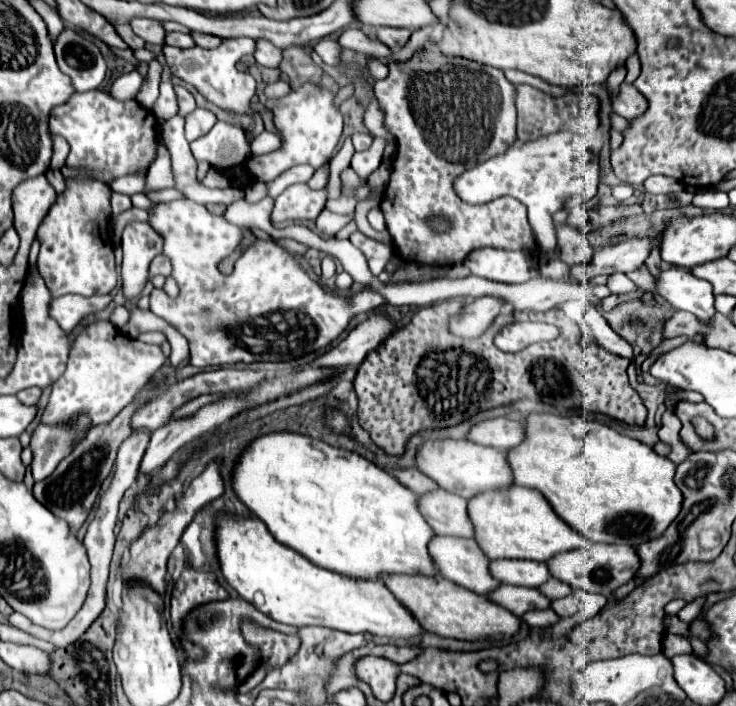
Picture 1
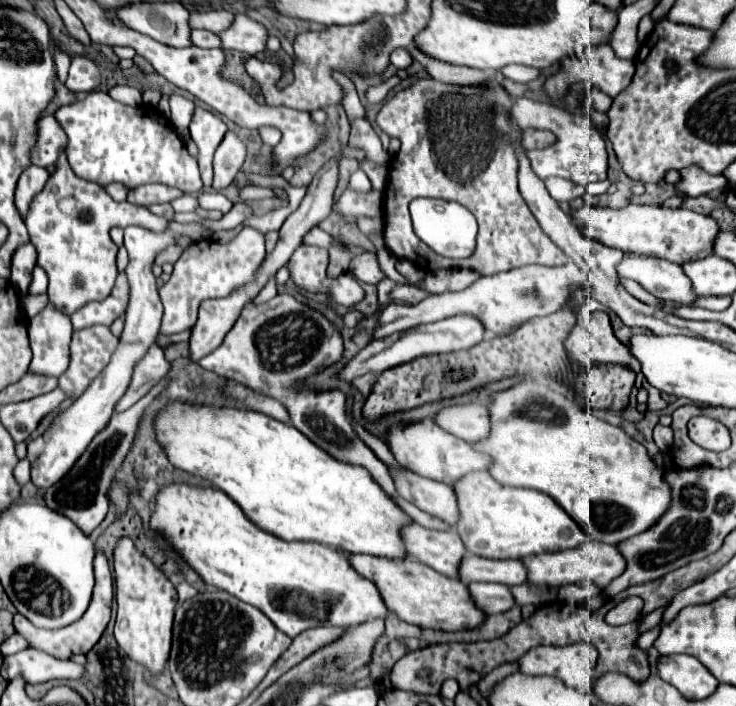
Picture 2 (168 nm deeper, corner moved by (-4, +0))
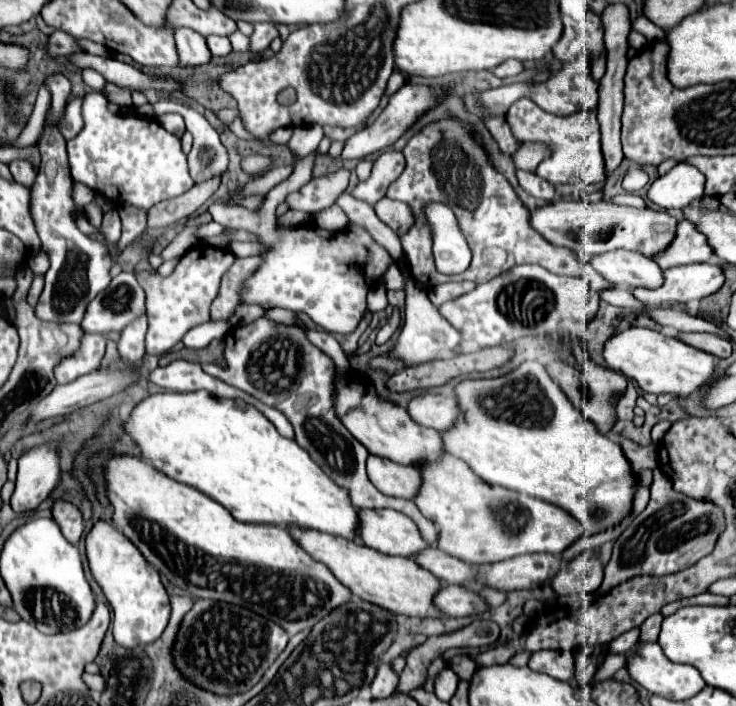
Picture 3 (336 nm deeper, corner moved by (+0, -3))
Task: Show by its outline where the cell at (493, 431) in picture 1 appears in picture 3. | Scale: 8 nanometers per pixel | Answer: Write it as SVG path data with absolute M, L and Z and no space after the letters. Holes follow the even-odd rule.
M425 393L409 401L407 411L415 423L421 423L423 427L433 427L437 431L445 431L453 427L457 419L457 399Z

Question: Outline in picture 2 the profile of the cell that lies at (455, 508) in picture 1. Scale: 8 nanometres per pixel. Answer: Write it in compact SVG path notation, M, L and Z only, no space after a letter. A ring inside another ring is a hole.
M409 470L391 472L397 494L407 502L415 504L419 510L443 520L451 528L457 528L459 522L459 504L455 490L443 482L435 482L431 478L417 476Z

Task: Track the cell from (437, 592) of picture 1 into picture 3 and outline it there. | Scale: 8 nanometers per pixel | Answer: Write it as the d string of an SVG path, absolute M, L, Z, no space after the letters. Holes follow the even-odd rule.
M287 527L287 531L293 537L293 541L311 555L311 559L323 563L329 571L333 571L333 575L355 597L411 617L441 617L441 613L431 603L433 595L441 589L441 581L423 567L419 567L413 559L391 557L371 547L359 545L357 541L349 541L345 537L337 537L315 529Z

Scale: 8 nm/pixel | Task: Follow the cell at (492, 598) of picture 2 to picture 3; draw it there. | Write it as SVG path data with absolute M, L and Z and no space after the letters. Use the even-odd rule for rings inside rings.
M445 585L433 597L435 609L449 617L465 617L465 615L479 615L487 611L485 601L475 593L467 591L459 585Z

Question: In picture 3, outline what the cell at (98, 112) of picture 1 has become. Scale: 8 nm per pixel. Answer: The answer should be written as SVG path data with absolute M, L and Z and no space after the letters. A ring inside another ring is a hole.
M91 91L85 95L83 101L83 119L85 127L81 133L67 141L67 153L69 153L69 165L71 165L71 177L113 205L133 205L139 209L151 209L159 201L173 199L189 191L195 183L187 169L187 157L181 151L181 143L173 133L167 133L157 119L151 117L125 117L125 115L113 115L107 109L107 99L99 91Z

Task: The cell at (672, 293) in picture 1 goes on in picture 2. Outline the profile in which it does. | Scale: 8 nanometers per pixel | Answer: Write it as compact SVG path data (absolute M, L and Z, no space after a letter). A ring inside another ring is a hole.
M623 256L617 270L621 276L639 282L649 294L665 302L691 306L697 300L691 280L685 276L679 264L665 262L661 258Z

